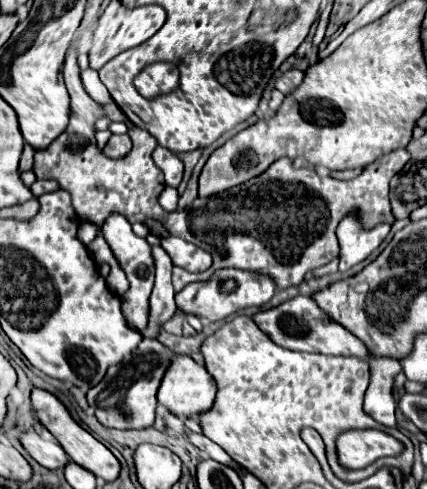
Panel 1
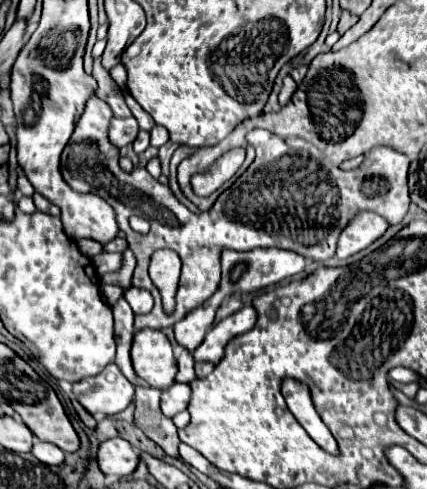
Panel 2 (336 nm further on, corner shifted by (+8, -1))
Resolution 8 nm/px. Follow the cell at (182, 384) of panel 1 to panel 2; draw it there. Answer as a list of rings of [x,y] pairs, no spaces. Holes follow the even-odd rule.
[[[138,330],[132,342],[132,366],[152,388],[168,390],[176,382],[176,358],[172,344],[160,330]]]

